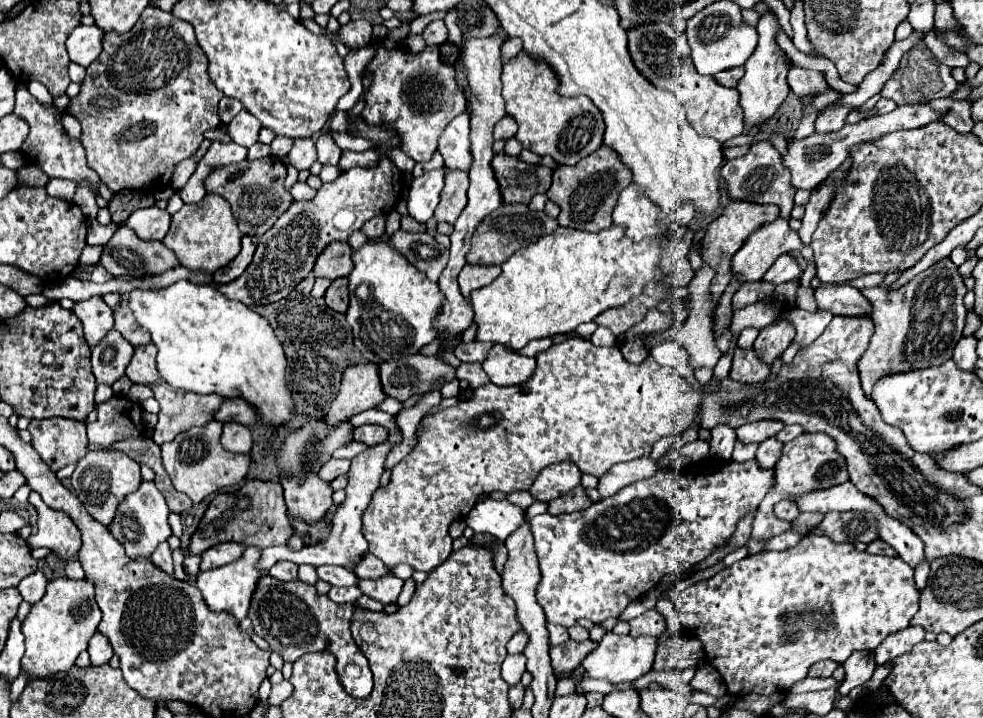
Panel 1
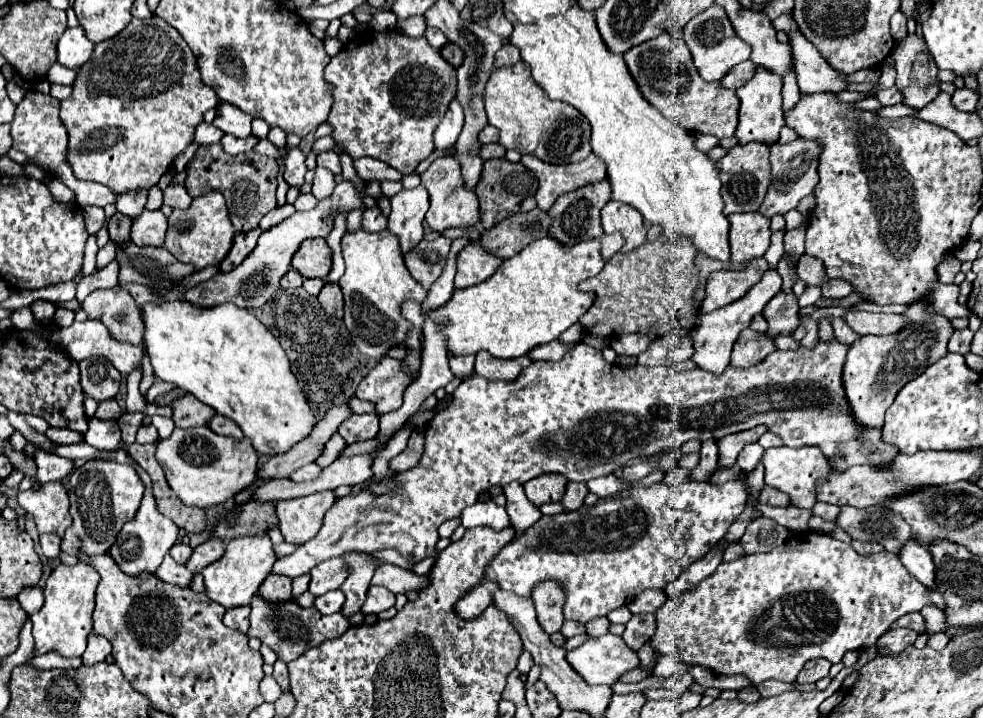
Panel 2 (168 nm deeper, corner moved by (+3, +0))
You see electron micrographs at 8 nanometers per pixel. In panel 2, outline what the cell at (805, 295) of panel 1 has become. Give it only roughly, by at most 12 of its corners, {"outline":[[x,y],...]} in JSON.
{"outline":[[827,318],[818,320],[818,336],[822,341],[835,339]]}

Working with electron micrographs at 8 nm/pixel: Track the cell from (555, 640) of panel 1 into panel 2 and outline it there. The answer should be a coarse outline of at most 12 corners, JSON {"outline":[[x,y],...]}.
{"outline":[[556,581],[532,591],[540,627],[552,635],[564,617],[564,591]]}

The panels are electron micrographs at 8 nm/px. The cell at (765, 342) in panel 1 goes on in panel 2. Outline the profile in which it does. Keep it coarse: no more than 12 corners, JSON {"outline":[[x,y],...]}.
{"outline":[[780,291],[764,307],[768,337],[800,325],[796,295]]}

